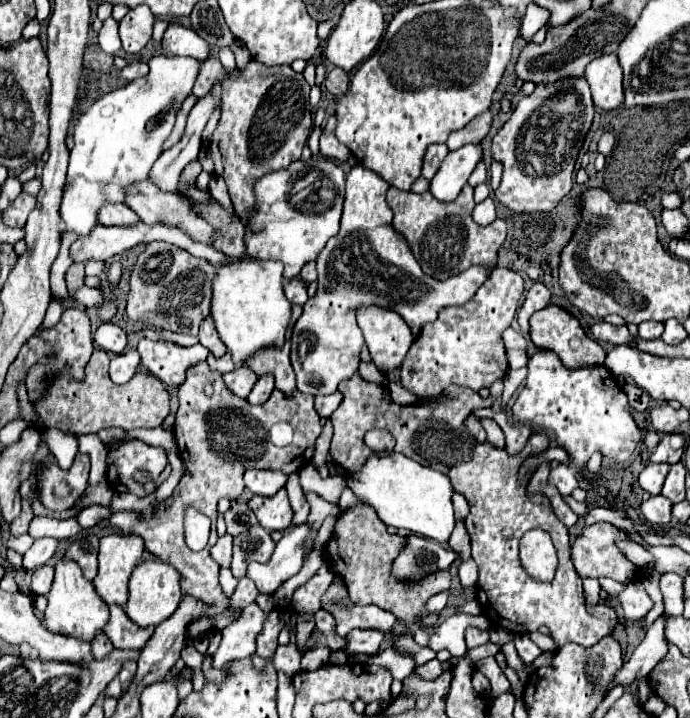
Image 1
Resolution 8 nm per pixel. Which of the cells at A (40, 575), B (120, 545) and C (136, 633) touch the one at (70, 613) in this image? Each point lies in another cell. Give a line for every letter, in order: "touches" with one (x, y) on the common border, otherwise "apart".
A: touches (52, 582)
B: touches (98, 594)
C: touches (108, 620)

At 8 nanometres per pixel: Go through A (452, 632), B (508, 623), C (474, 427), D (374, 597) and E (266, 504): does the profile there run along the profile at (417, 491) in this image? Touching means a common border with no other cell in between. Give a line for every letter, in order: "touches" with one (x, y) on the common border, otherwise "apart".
A: apart
B: touches (428, 466)
C: apart
D: touches (375, 513)
E: apart

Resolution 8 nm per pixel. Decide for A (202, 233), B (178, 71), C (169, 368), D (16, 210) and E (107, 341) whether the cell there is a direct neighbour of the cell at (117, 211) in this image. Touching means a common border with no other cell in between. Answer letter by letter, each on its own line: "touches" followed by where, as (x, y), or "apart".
A: touches (134, 211)
B: touches (106, 204)
C: apart
D: apart
E: apart

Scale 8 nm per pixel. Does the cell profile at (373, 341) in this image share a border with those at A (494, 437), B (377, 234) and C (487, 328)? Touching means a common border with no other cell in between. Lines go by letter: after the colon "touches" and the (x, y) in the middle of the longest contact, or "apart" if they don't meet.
A: apart
B: touches (381, 308)
C: touches (407, 352)

